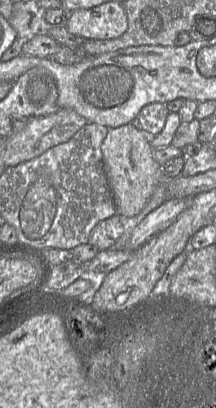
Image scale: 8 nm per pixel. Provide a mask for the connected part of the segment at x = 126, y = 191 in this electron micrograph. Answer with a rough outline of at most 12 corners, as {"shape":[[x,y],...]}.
{"shape":[[108,130],[101,152],[116,215],[139,214],[162,180],[147,132]]}

